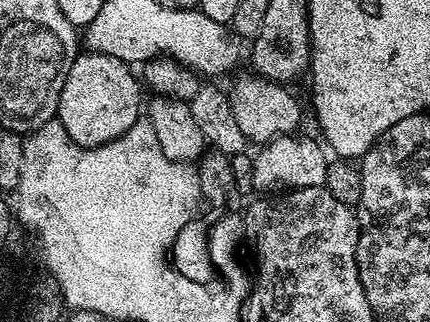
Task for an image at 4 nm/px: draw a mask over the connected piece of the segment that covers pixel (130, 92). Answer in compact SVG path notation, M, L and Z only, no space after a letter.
M95 51L80 53L76 61L72 61L64 89L60 89L56 119L73 143L81 147L102 147L139 122L140 112L134 107L134 91L140 86L140 79L130 71L133 71L131 64Z

